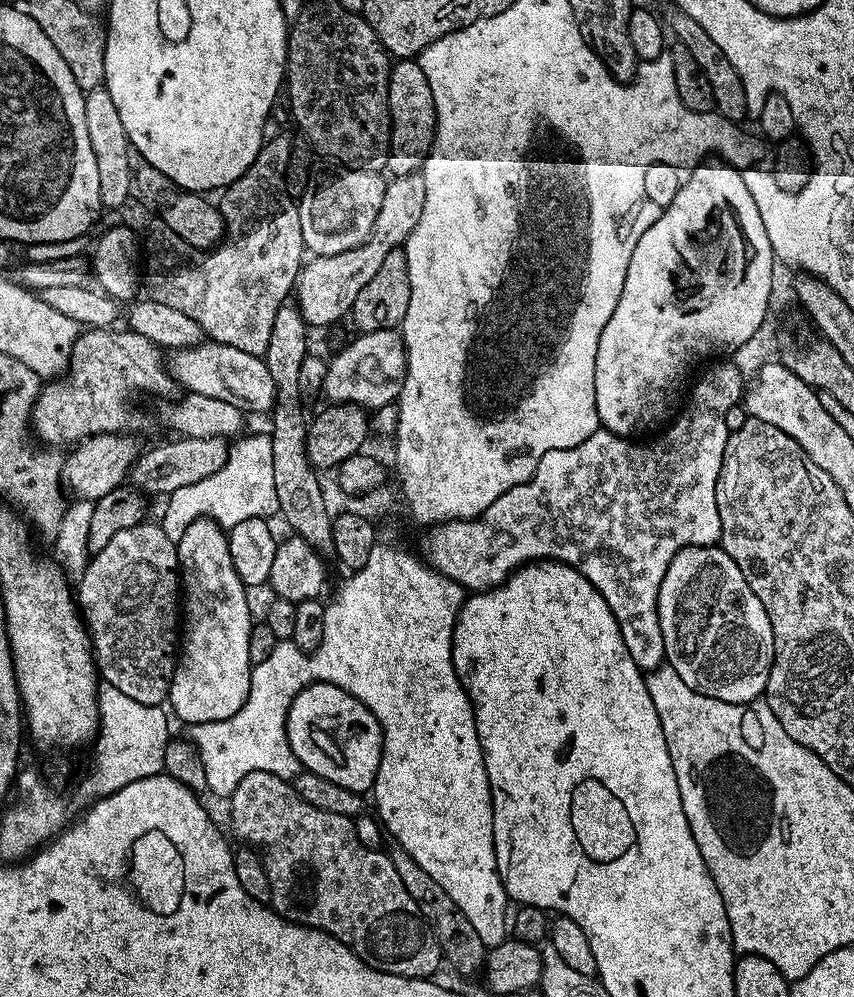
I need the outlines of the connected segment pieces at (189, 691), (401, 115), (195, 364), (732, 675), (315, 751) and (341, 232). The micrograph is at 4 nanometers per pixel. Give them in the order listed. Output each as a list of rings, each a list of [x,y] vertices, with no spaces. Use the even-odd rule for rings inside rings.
[[[203,516],[190,522],[182,538],[175,541],[175,545],[176,559],[183,569],[182,647],[178,652],[172,684],[168,687],[167,703],[172,704],[177,718],[185,720],[185,725],[222,722],[238,714],[238,710],[249,703],[250,678],[254,667],[250,663],[250,630],[254,623],[252,612],[248,609],[250,592],[238,578],[238,570],[234,570],[227,531],[213,520]]]
[[[400,58],[388,70],[388,113],[392,119],[387,171],[393,177],[419,173],[436,142],[436,107],[430,82],[415,59]]]
[[[201,342],[193,348],[177,348],[167,357],[166,367],[172,373],[172,379],[184,390],[194,394],[206,394],[206,398],[219,398],[221,402],[230,402],[238,406],[241,412],[267,413],[276,402],[276,383],[270,378],[270,370],[263,359],[246,354],[246,350],[234,350],[215,342]]]
[[[692,544],[689,548],[678,550],[666,570],[666,578],[662,578],[656,613],[662,626],[664,659],[674,666],[674,670],[678,670],[678,678],[682,678],[686,686],[731,704],[749,704],[764,696],[774,658],[774,634],[770,618],[758,594],[754,594],[746,578],[742,578],[738,562],[734,562],[734,558],[730,558],[723,548]]]
[[[336,684],[306,686],[294,698],[284,729],[290,750],[294,750],[303,771],[318,774],[318,778],[330,778],[330,782],[361,794],[375,785],[384,733],[371,710],[356,696]]]
[[[343,166],[313,167],[306,190],[298,198],[302,238],[312,256],[329,256],[354,250],[368,240],[374,218],[382,210],[386,180],[380,172],[354,170]]]

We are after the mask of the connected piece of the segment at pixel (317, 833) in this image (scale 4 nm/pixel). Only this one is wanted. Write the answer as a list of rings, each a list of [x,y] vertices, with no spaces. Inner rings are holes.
[[[252,772],[242,782],[238,782],[236,789],[230,797],[232,803],[232,832],[231,835],[240,839],[239,843],[251,846],[259,852],[260,860],[264,863],[266,878],[270,878],[270,907],[273,912],[278,913],[283,920],[289,920],[295,924],[305,924],[308,928],[317,928],[342,942],[355,956],[362,958],[371,968],[377,968],[383,972],[389,972],[395,976],[419,976],[428,978],[433,975],[439,964],[442,964],[440,947],[434,938],[432,931],[428,929],[428,922],[424,915],[418,910],[414,898],[410,898],[410,890],[402,886],[402,878],[398,878],[398,870],[394,870],[394,862],[390,862],[387,851],[367,848],[358,842],[355,823],[349,817],[342,814],[326,814],[326,810],[318,810],[310,806],[310,802],[302,802],[298,794],[292,789],[289,781],[278,778],[269,772]]]

